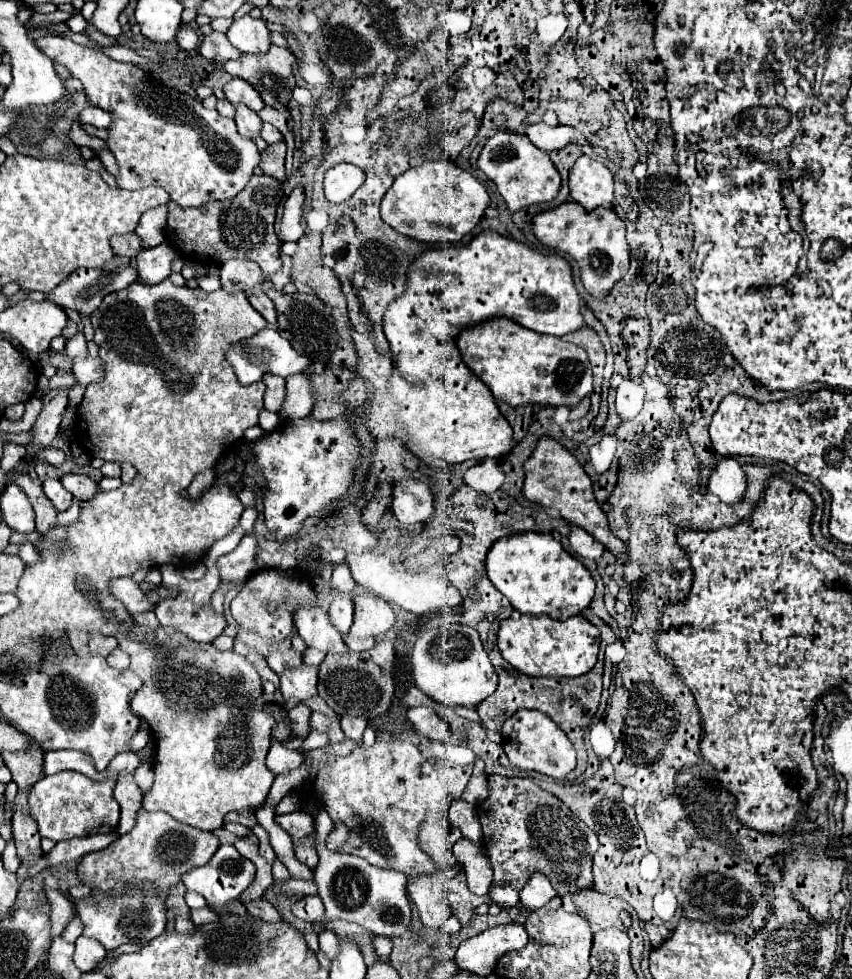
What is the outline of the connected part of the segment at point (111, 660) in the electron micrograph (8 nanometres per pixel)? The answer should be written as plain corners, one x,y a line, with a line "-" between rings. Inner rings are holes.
114,648
114,650
110,652
110,656
108,656
108,664
110,664
112,668
124,670
124,668
128,668
128,664
130,664
130,656
128,656
124,650

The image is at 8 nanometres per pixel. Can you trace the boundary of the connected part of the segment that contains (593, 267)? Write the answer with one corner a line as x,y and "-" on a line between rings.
564,202
560,206
544,210
532,220
532,232
542,244
568,252
578,262
584,288
592,296
606,296
616,280
628,272
630,250
624,230
624,220
620,220
614,210
598,206
592,212
586,212
576,202

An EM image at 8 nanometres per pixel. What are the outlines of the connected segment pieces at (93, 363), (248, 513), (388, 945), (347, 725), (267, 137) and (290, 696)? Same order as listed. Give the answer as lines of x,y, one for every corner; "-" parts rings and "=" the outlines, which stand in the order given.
92,356
76,358
72,370
74,370
76,378
78,378
78,384
88,386
92,382
102,380
102,376
104,376
104,360
100,356
96,356
96,358
92,358
=
250,506
250,508
244,510
244,514
242,514
242,518
240,518
240,526
242,526
246,532
252,532
256,518
258,518
258,510
256,510
254,506
=
376,936
374,938
374,948
376,948
376,954
380,956
380,960
388,960
390,952
392,952
392,942
388,938
=
342,716
342,730
346,738
350,740
362,740
362,734
366,730
366,718
360,716
=
262,124
260,138
262,138
266,144
274,144
274,142
280,142
280,140
282,140
280,132
278,132
278,130
276,130
272,124
=
302,664
298,668
286,668
280,674
280,692
284,700
304,702
306,698
316,696
316,684
318,684
316,666

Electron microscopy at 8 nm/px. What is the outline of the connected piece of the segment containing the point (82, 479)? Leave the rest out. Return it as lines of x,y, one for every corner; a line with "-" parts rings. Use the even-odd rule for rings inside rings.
66,474
62,476
60,482
72,496
82,498
82,500
90,500
98,492
98,484
82,474

